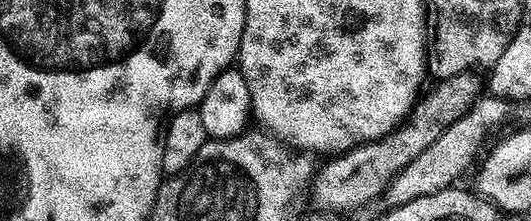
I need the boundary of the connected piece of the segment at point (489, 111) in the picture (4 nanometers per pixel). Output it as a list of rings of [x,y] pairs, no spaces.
[[[493,98],[475,100],[474,105],[468,110],[468,114],[464,114],[464,118],[452,122],[452,126],[445,128],[440,134],[440,138],[436,138],[436,142],[432,142],[432,146],[428,146],[428,150],[424,150],[420,154],[420,158],[408,162],[408,166],[404,166],[404,170],[390,181],[389,191],[394,192],[393,203],[395,205],[407,204],[421,196],[436,194],[440,190],[451,187],[455,182],[461,181],[458,179],[473,160],[474,154],[477,152],[478,146],[485,140],[486,134],[494,124],[500,124],[505,120],[506,108],[508,108],[508,104],[504,100]]]

